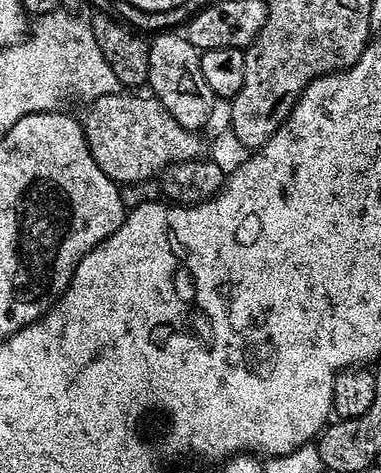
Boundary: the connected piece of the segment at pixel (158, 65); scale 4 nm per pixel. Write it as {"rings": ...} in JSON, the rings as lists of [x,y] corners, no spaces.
{"rings":[[[182,34],[159,35],[150,40],[147,48],[149,53],[149,69],[147,70],[146,86],[151,87],[150,94],[158,99],[159,104],[171,114],[173,121],[185,130],[195,133],[211,119],[217,100],[213,89],[205,81],[201,73],[201,52]]]}

